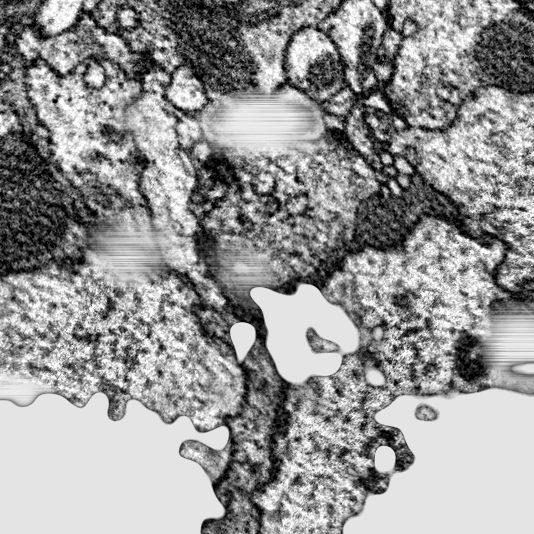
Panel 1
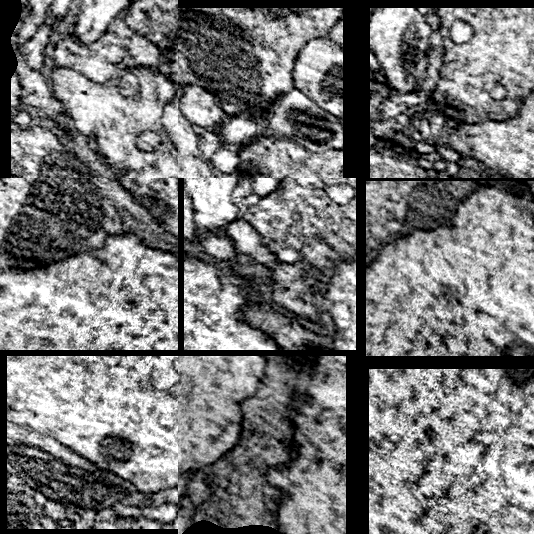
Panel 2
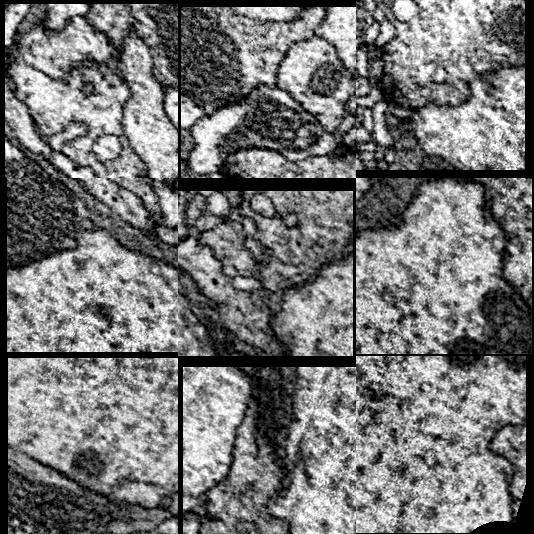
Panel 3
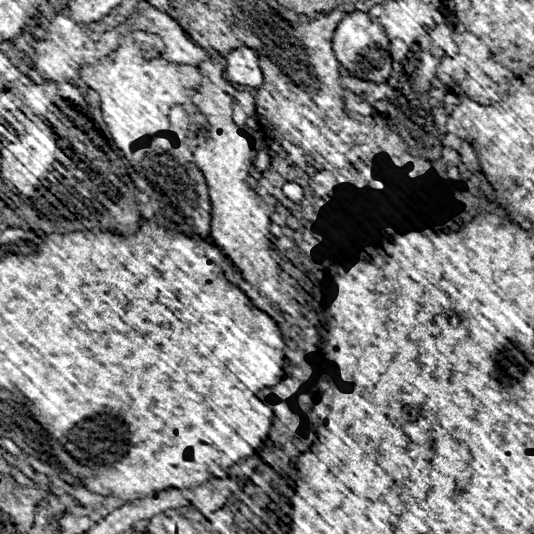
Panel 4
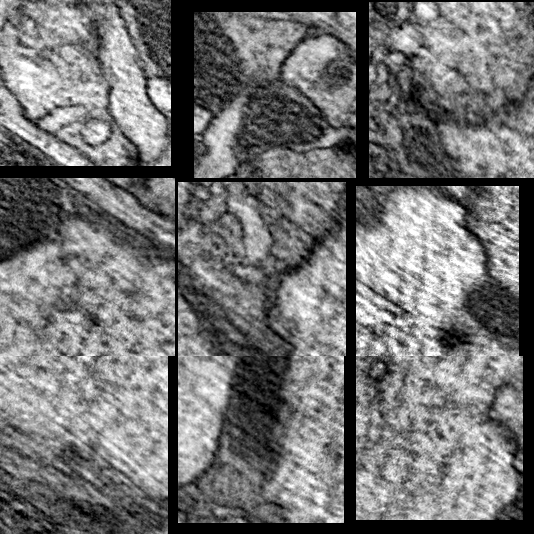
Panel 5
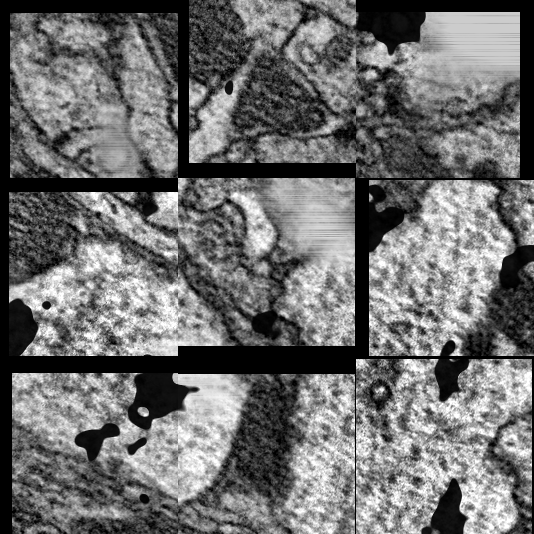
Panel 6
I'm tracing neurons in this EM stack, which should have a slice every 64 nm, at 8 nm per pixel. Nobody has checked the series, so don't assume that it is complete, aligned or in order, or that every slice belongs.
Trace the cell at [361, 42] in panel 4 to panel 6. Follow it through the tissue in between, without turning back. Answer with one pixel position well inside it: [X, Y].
[339, 75]

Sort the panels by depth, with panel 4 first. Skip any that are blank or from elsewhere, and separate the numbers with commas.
4, 1, 2, 3, 5, 6

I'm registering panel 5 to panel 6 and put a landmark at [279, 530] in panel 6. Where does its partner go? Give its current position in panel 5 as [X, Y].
[271, 507]

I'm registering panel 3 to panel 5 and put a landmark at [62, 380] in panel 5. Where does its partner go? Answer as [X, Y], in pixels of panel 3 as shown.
[84, 385]

